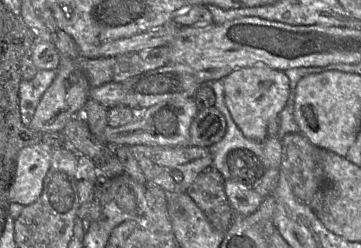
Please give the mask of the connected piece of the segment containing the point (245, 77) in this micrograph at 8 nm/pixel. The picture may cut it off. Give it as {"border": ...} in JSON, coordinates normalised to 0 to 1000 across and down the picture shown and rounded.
{"border":[[[704,262],[651,278],[615,323],[623,415],[648,488],[684,556],[726,573],[740,552],[745,488],[773,468],[798,399],[798,306],[740,262]]]}

